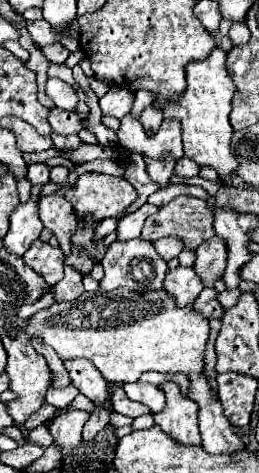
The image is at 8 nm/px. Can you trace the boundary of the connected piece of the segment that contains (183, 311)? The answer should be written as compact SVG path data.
M127 290L115 292L85 292L75 302L55 302L49 308L35 312L27 320L27 338L41 338L59 358L91 360L107 382L135 382L143 372L183 372L191 380L191 400L199 404L199 430L203 448L209 454L237 454L243 450L243 440L235 434L231 422L223 416L223 406L215 400L203 374L205 342L209 322L191 306L179 308L165 290L133 294Z

